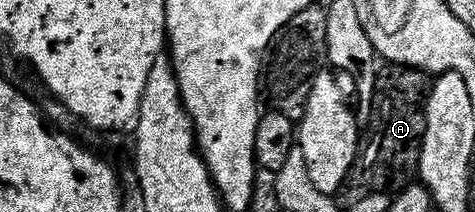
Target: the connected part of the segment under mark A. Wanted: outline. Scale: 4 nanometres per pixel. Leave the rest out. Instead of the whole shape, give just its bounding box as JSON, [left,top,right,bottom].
[348,64,430,196]

